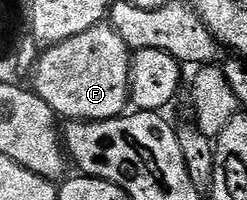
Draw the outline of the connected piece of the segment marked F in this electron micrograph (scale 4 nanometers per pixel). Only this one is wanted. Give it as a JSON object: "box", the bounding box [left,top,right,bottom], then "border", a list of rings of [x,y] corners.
{"box":[34,23,130,121],"border":[[[111,23],[96,24],[82,34],[39,53],[39,60],[34,65],[34,91],[56,111],[57,117],[65,121],[109,120],[129,107],[129,63],[130,49],[120,41]]]}

